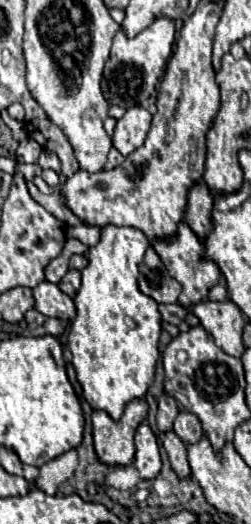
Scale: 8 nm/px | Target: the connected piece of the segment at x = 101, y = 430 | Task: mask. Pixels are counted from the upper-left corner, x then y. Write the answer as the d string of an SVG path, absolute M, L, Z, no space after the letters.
M132 400L120 422L114 422L106 412L94 412L94 450L104 464L130 466L134 462L136 446L134 432L148 414L146 400Z

